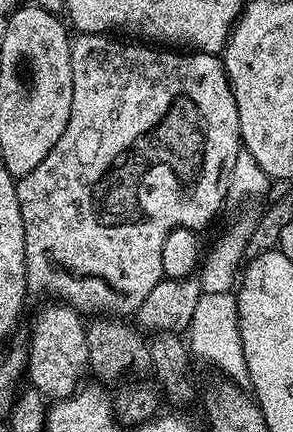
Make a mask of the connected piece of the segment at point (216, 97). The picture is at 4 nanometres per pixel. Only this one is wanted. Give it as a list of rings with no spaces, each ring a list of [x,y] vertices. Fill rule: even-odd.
[[[81,33],[70,42],[71,49],[71,85],[73,92],[71,93],[71,117],[67,121],[67,129],[63,129],[63,137],[59,137],[59,141],[55,141],[55,149],[51,149],[51,153],[47,153],[47,157],[43,157],[43,161],[39,161],[39,165],[35,165],[35,169],[31,169],[31,173],[20,176],[16,180],[17,196],[19,197],[19,213],[23,213],[23,237],[25,238],[25,289],[30,296],[33,295],[53,295],[49,297],[59,297],[60,302],[67,303],[76,311],[80,311],[89,317],[129,317],[136,312],[139,305],[143,305],[143,301],[147,297],[147,293],[151,293],[151,289],[155,289],[155,285],[163,277],[163,241],[167,241],[167,233],[171,233],[177,227],[186,227],[192,231],[200,232],[201,227],[205,227],[217,215],[217,210],[224,205],[225,199],[230,198],[229,182],[233,176],[235,169],[235,161],[239,157],[239,153],[243,149],[241,141],[241,130],[239,129],[239,109],[235,105],[235,97],[231,91],[229,78],[225,72],[225,64],[218,56],[208,55],[206,51],[193,51],[185,53],[189,55],[180,55],[177,49],[162,49],[157,45],[142,45],[137,41],[129,41],[133,43],[120,43],[117,37],[110,37],[105,33]],[[114,291],[113,303],[101,304],[105,295],[109,295]]]

